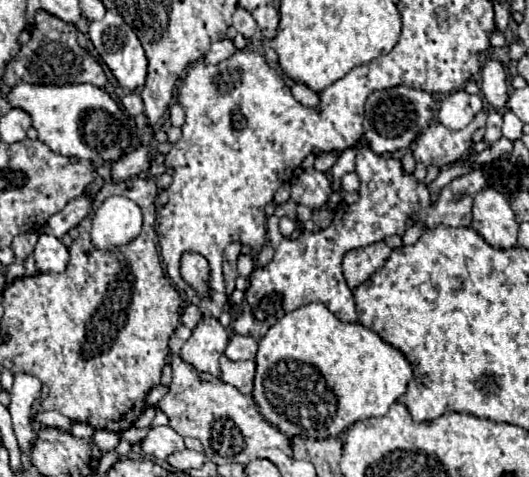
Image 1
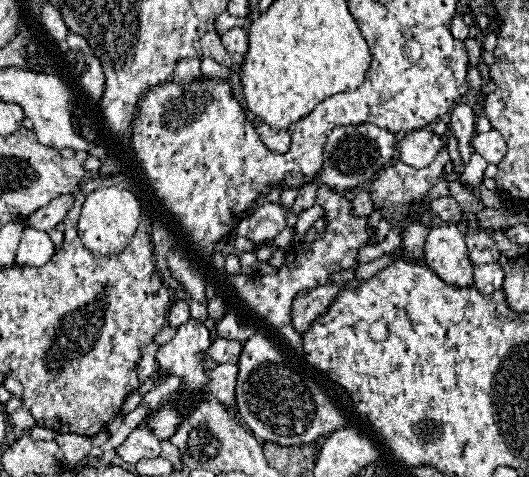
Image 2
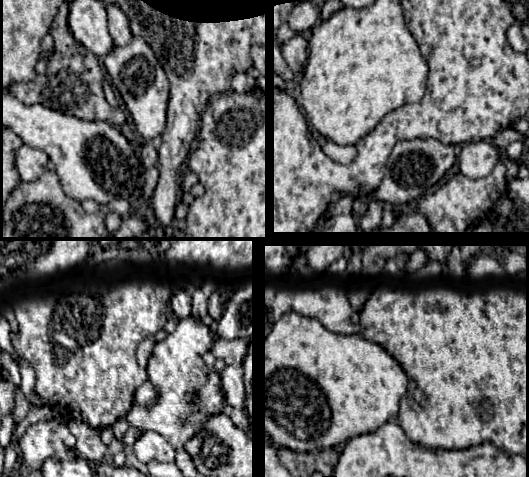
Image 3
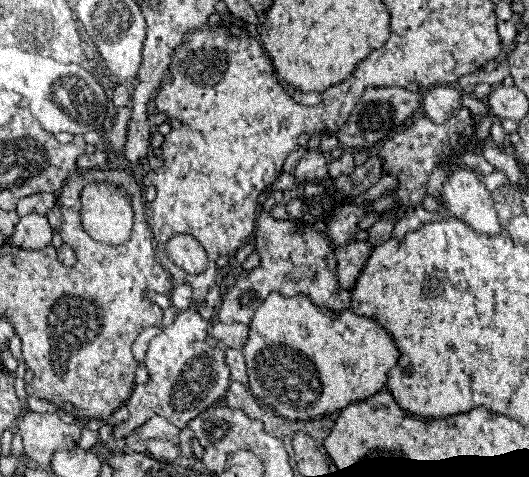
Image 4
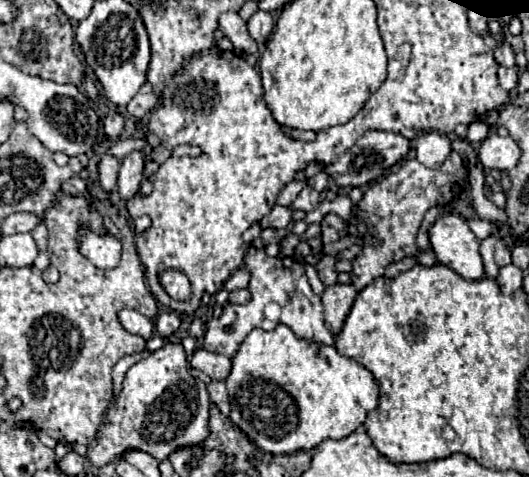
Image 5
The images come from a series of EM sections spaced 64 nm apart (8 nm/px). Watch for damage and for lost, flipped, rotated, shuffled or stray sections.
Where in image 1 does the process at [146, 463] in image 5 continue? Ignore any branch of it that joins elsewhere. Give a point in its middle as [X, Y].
[160, 442]

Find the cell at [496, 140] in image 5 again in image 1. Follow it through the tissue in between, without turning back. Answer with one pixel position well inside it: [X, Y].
[525, 103]

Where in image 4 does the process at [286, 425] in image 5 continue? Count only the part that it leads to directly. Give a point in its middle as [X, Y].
[306, 362]

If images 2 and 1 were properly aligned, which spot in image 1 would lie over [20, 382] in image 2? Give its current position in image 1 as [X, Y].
[48, 385]

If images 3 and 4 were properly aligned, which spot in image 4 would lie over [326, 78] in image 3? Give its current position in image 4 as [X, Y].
[293, 23]

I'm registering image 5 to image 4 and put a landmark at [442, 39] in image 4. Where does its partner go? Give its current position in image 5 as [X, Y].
[442, 84]

